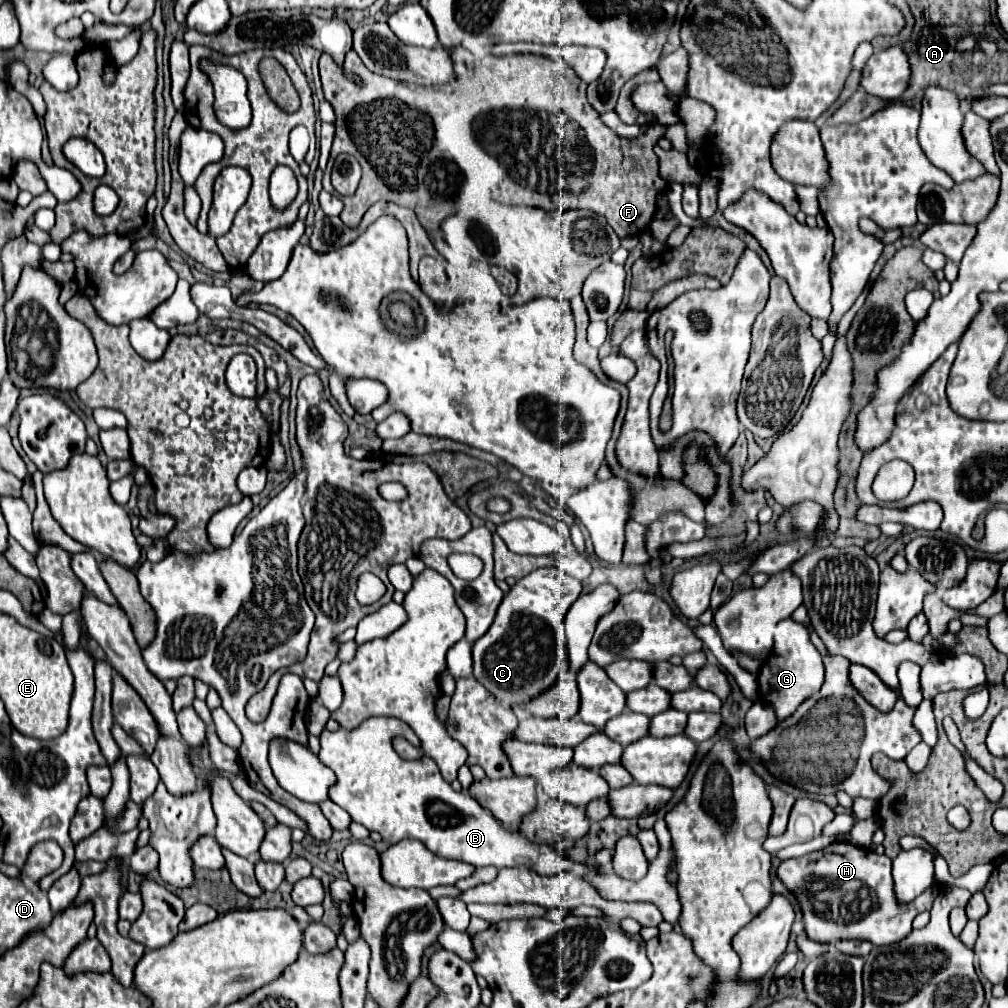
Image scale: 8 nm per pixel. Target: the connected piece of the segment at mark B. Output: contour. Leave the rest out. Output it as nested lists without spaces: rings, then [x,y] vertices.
[[[368,718],[368,722],[362,722],[356,730],[324,730],[320,734],[320,762],[330,766],[338,778],[336,786],[330,790],[330,800],[342,806],[354,822],[360,822],[370,832],[376,830],[382,834],[382,840],[388,844],[396,844],[404,838],[416,838],[426,844],[428,850],[442,858],[462,860],[476,868],[480,866],[496,866],[496,868],[508,868],[508,866],[532,866],[538,874],[556,874],[556,870],[564,870],[564,866],[572,866],[572,862],[562,862],[558,856],[558,850],[554,850],[548,844],[534,844],[528,838],[520,834],[506,832],[472,796],[454,792],[448,782],[444,782],[436,762],[430,758],[422,760],[402,760],[394,746],[394,738],[406,738],[408,742],[418,742],[412,728],[396,718]]]

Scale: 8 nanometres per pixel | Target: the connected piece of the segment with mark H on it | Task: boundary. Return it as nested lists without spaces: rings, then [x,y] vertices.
[[[834,842],[820,852],[784,860],[778,868],[778,876],[786,884],[788,892],[792,892],[800,902],[806,934],[812,940],[830,944],[844,938],[868,940],[874,946],[900,942],[912,930],[914,916],[930,910],[940,892],[932,886],[912,902],[900,904],[894,894],[892,860],[874,850],[846,842]]]

